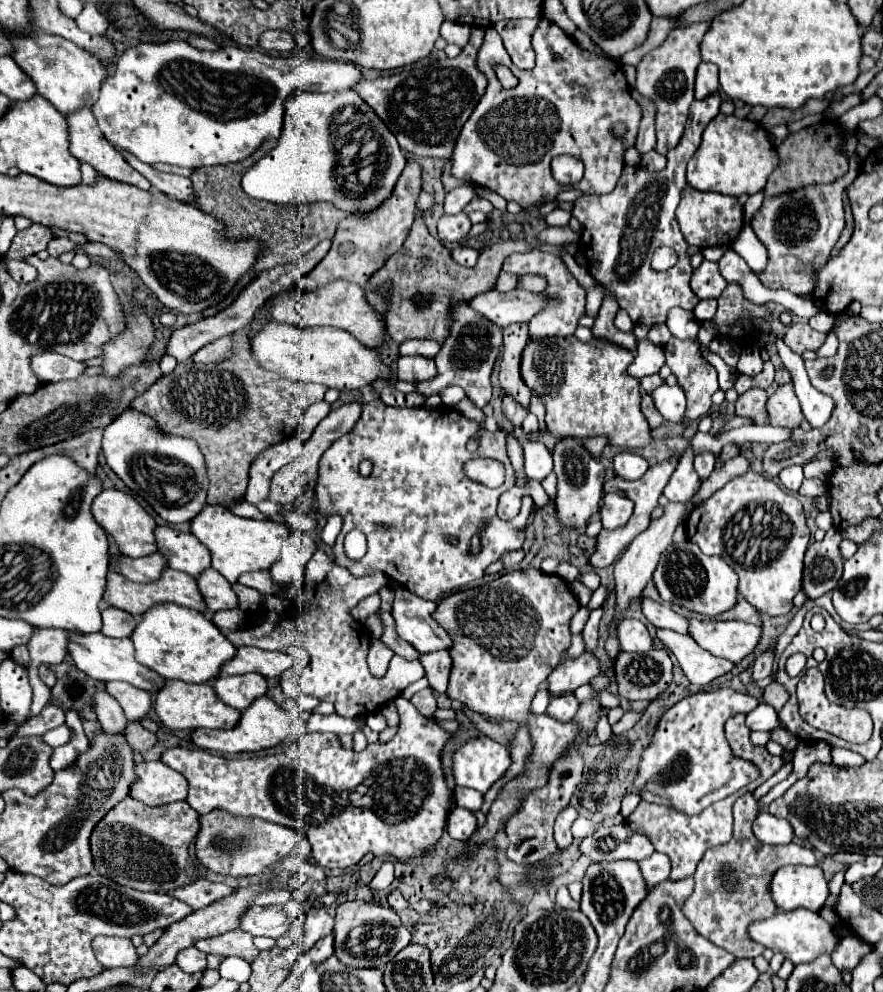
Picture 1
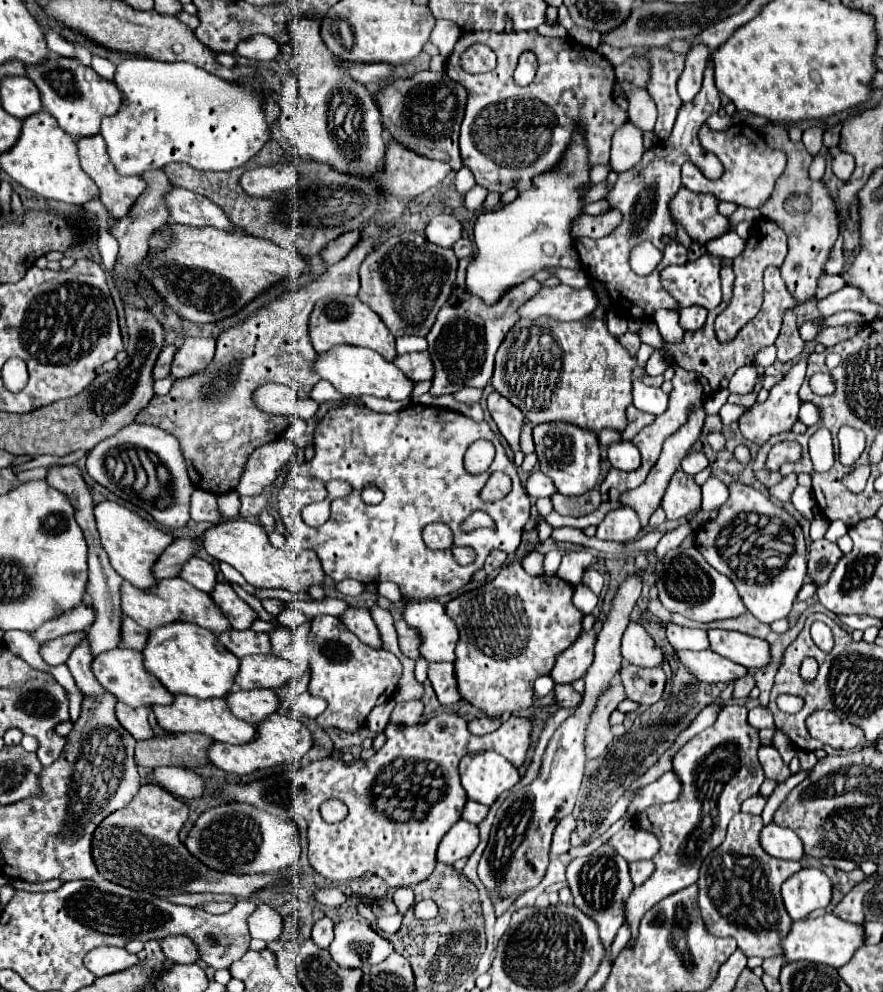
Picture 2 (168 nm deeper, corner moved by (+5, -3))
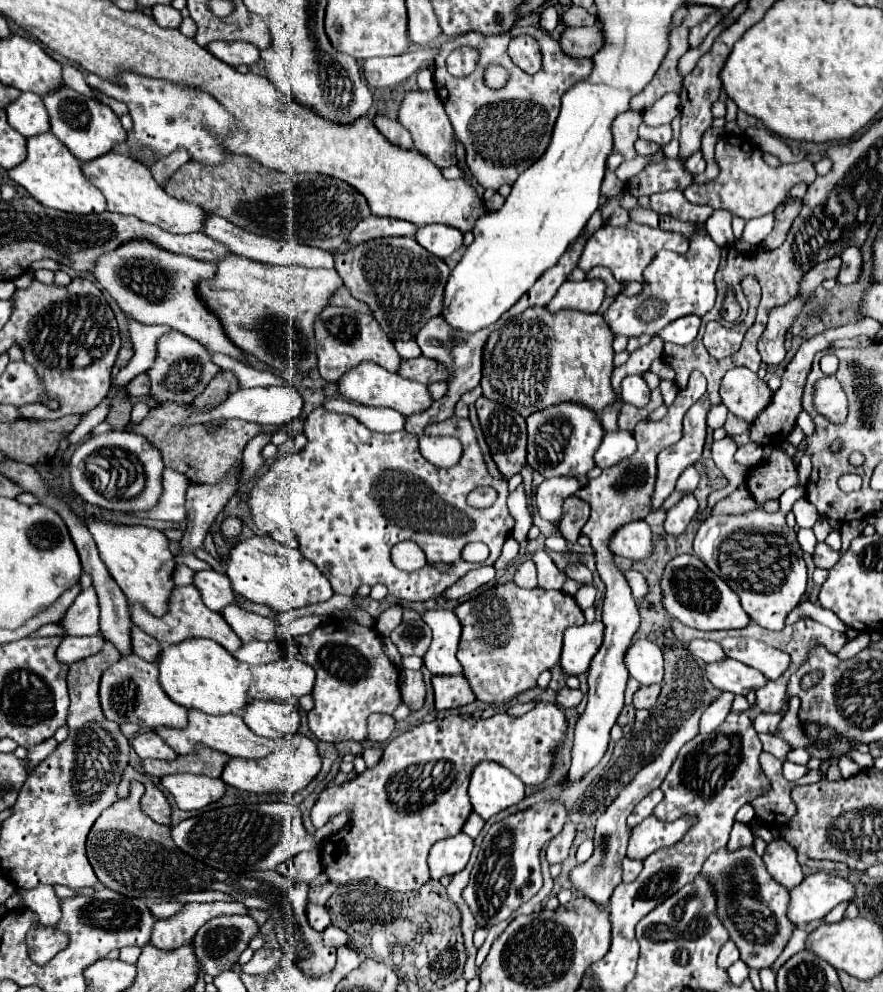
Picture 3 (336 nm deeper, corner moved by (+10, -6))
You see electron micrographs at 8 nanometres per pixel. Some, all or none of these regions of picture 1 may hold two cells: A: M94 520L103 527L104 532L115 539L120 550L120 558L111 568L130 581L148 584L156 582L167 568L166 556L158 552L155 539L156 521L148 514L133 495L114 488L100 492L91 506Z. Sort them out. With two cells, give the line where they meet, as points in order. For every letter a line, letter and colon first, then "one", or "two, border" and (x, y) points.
A: two, border (157, 552), (134, 558), (121, 556)

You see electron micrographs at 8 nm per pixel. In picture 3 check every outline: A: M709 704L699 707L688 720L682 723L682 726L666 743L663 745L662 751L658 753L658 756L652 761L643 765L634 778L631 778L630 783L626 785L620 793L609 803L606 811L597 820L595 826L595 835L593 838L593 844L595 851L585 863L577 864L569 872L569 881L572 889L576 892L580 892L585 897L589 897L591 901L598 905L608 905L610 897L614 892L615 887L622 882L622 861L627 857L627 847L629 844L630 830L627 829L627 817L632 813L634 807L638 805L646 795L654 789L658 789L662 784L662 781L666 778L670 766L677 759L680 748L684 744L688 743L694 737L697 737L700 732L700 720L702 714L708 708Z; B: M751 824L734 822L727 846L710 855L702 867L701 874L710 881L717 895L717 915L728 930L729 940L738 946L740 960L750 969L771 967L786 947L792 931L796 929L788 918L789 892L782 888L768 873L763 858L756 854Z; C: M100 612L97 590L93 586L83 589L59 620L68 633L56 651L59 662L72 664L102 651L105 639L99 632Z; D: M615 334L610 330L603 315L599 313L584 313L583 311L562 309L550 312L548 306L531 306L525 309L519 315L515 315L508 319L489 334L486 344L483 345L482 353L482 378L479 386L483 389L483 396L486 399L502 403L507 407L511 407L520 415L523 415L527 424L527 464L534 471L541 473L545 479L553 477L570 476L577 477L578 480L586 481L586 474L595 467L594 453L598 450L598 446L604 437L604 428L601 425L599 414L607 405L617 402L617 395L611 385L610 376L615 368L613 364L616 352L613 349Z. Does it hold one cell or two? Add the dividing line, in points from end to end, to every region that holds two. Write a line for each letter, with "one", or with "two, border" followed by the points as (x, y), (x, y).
A: one
B: two, border (727, 846), (730, 851), (736, 851), (742, 847), (753, 848)
C: two, border (98, 631), (96, 634), (68, 636)
D: two, border (598, 414), (580, 402), (568, 400), (549, 404), (525, 418)

